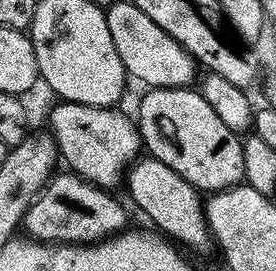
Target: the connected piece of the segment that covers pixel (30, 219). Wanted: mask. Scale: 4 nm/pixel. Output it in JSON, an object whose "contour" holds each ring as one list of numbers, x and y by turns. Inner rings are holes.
{"contour":[[63,172,55,174,26,211,23,228,32,239,37,242,84,244,101,242,125,230,128,215,113,192,87,182,73,172]]}

